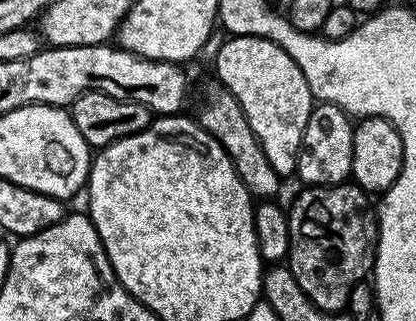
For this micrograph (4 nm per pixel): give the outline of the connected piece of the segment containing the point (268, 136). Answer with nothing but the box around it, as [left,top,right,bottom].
[215,34,314,179]

